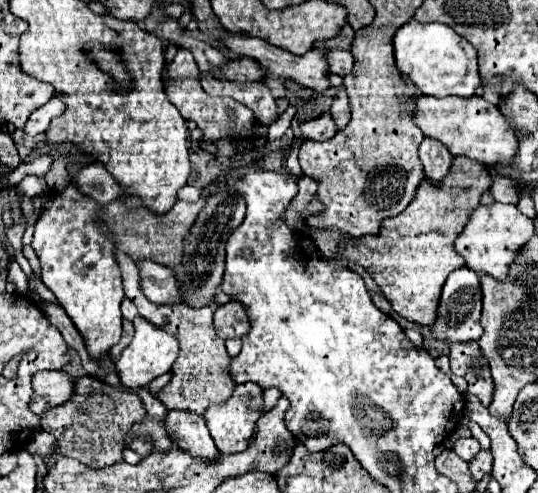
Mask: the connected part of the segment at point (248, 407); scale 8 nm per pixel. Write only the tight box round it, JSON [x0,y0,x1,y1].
[204,382,264,454]

